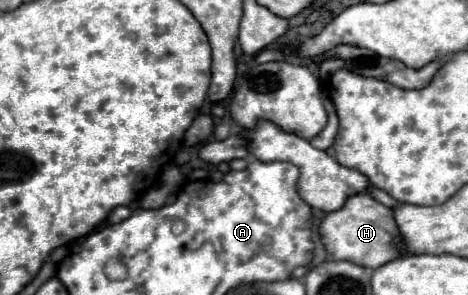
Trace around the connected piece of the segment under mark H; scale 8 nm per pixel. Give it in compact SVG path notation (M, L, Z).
M366 193L350 195L342 209L326 213L326 217L320 221L318 231L320 231L320 241L324 243L324 249L332 255L332 259L346 259L376 269L400 257L400 249L398 249L400 235L392 219L392 209L374 201Z

